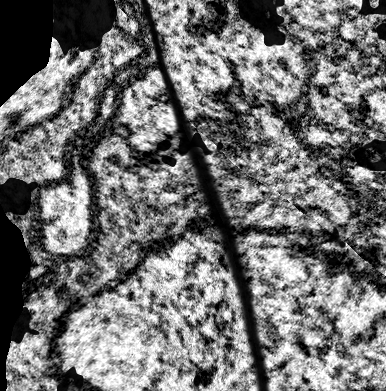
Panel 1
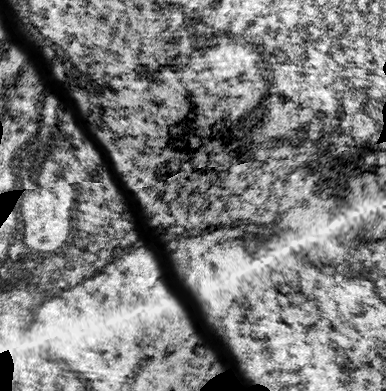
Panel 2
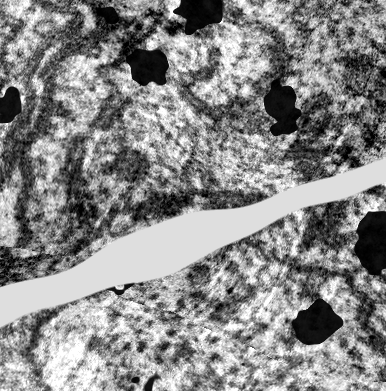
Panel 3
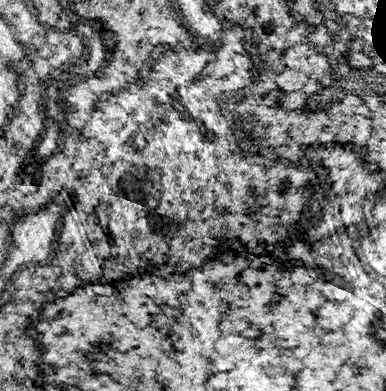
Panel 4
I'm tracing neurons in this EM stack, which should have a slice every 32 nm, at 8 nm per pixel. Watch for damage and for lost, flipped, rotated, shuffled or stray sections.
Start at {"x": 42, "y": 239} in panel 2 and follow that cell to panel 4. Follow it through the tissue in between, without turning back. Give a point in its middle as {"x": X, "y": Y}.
{"x": 33, "y": 236}

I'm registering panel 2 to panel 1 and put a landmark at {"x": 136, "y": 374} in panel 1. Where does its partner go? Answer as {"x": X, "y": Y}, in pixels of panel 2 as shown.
{"x": 111, "y": 362}

